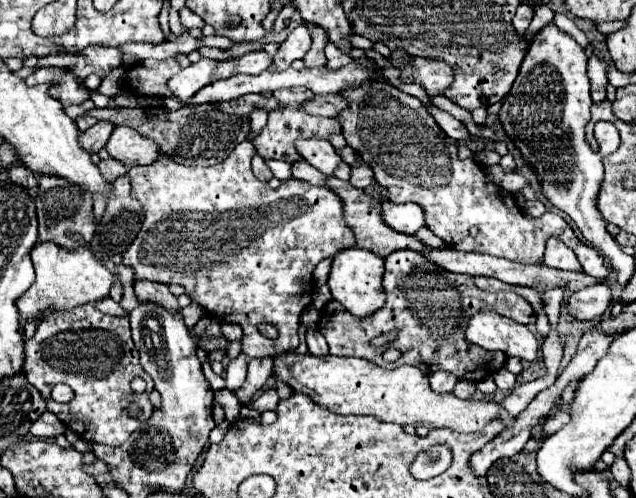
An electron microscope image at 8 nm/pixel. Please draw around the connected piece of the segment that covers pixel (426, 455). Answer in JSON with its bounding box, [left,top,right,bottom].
[412,445,452,481]

